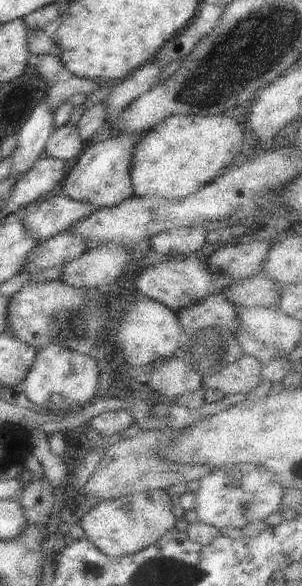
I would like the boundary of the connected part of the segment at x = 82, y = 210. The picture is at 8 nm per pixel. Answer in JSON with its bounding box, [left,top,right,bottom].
[21,191,98,240]

